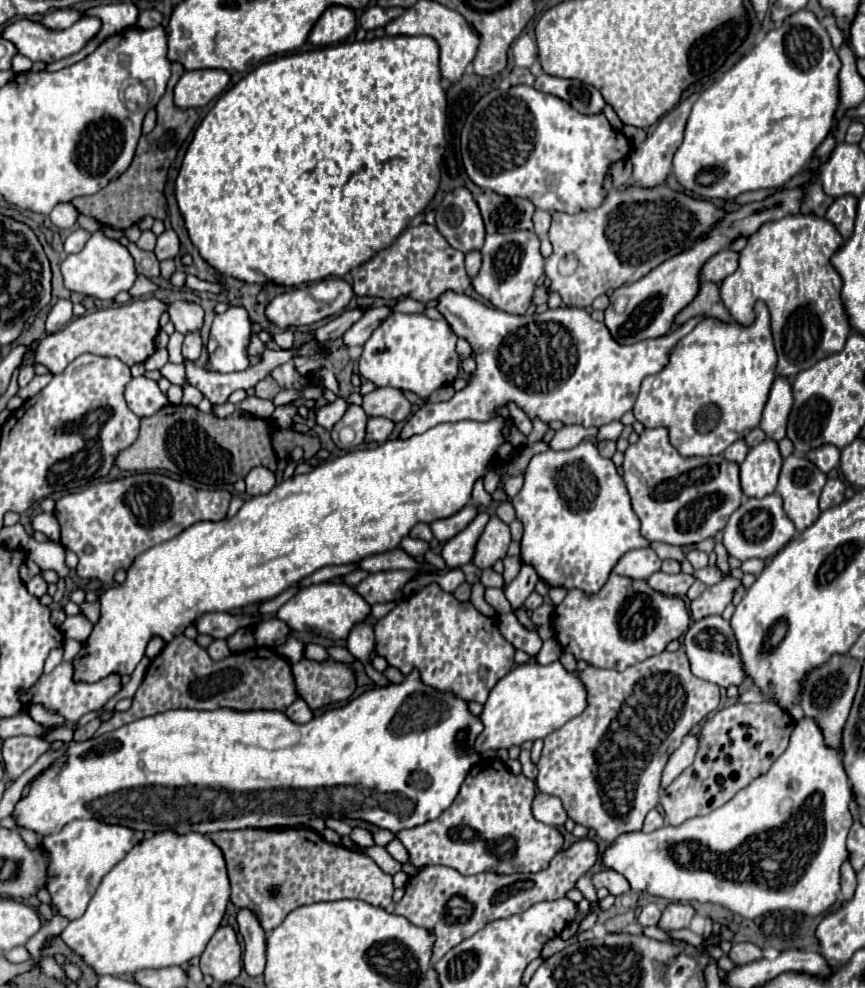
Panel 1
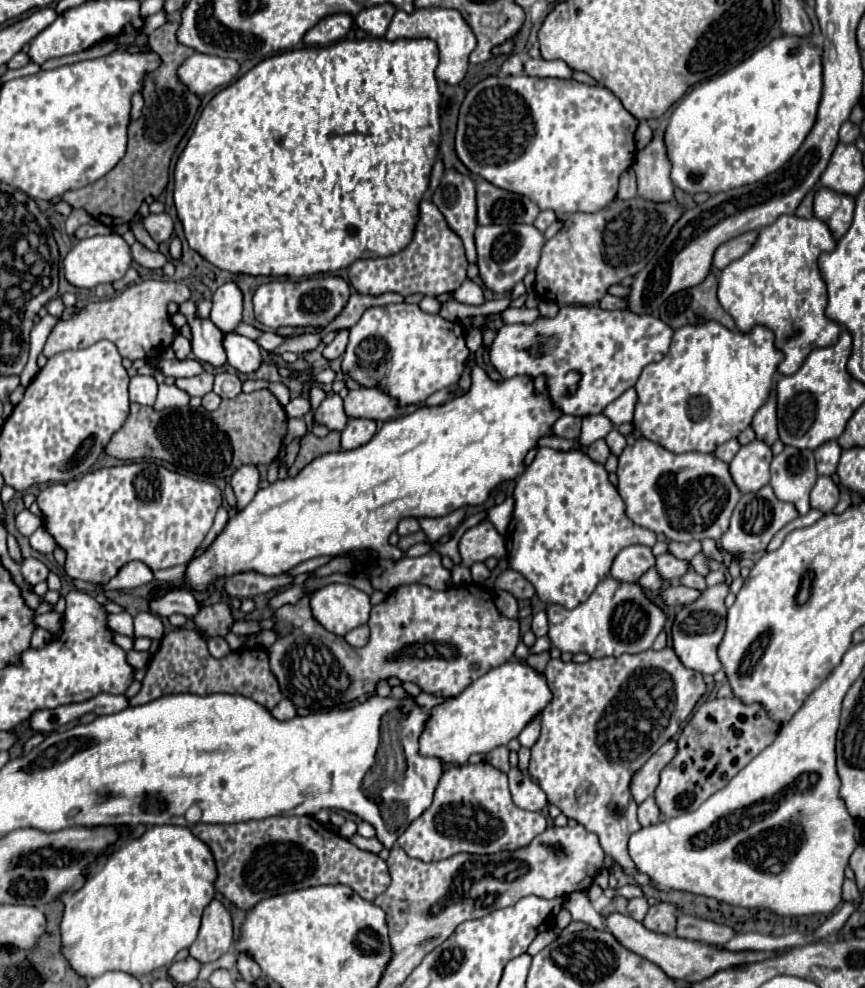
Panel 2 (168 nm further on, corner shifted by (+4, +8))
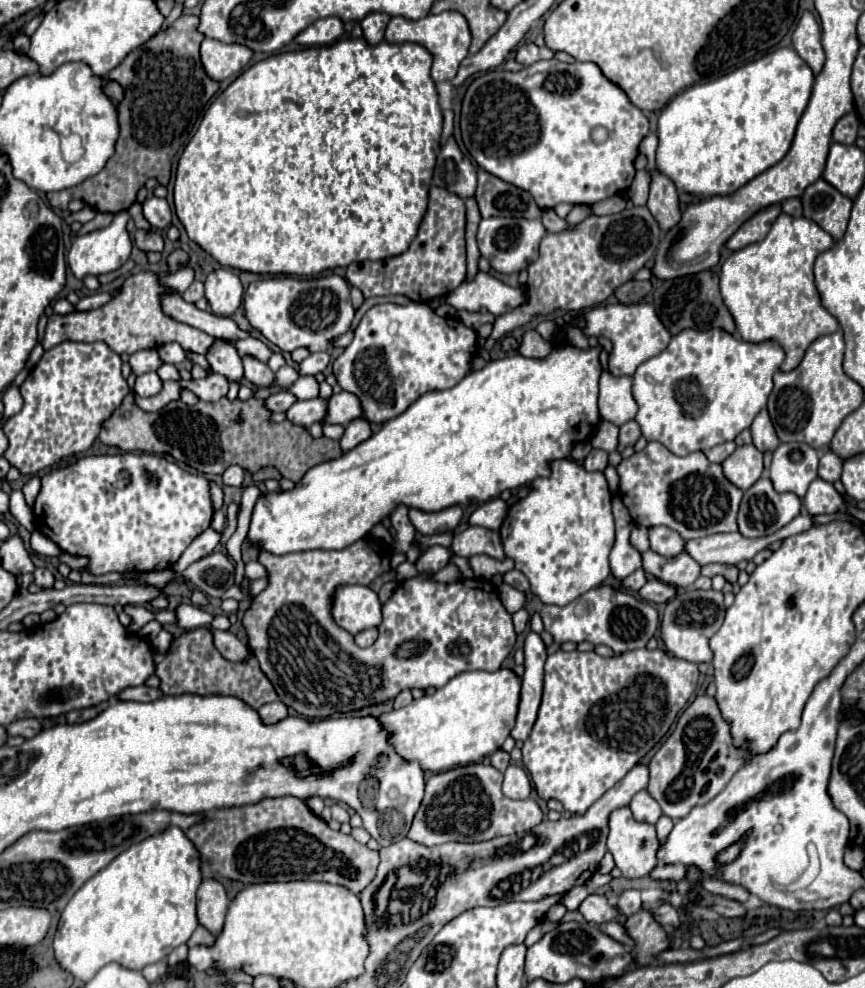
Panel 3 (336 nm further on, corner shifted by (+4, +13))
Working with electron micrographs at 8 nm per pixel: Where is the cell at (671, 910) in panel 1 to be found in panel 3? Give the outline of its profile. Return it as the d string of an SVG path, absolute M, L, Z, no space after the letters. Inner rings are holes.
M647 909L627 917L625 931L637 943L637 947L635 947L635 951L637 951L637 955L635 955L637 965L655 963L655 955L669 947L667 931L663 929L663 925L659 925L655 921L653 913L647 911Z

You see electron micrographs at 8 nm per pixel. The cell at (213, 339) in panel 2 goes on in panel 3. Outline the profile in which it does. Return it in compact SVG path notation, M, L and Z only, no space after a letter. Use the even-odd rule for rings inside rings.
M215 339L215 343L209 347L205 357L207 357L213 373L219 373L219 375L227 377L229 381L239 381L243 377L241 357L239 357L233 343L223 341L223 339Z

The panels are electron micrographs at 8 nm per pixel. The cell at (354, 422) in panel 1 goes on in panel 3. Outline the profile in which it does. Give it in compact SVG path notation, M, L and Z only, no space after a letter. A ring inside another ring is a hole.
M323 397L309 399L309 401L297 401L287 411L287 419L297 425L303 425L303 427L309 427L313 423L321 423L327 415L327 405L329 405L329 401Z

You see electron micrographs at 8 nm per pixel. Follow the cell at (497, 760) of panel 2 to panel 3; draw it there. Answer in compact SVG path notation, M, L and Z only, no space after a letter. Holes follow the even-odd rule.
M503 749L495 751L489 759L491 759L491 765L493 765L497 771L501 771L501 773L509 767L509 753L507 753L507 751L503 751Z

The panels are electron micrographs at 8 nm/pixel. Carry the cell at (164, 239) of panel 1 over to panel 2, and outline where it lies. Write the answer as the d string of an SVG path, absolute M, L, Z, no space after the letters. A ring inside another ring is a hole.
M161 212L161 214L147 214L147 216L141 216L141 214L137 214L135 218L133 218L133 222L139 222L139 224L143 224L143 228L151 234L151 238L155 240L155 242L165 242L165 240L169 240L169 236L171 236L171 232L173 232L173 220L171 220L171 216L167 214L167 212Z

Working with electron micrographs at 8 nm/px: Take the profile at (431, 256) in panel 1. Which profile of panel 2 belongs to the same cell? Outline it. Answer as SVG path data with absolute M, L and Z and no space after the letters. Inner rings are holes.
M423 200L419 206L419 222L411 244L387 258L357 260L349 266L349 282L359 294L381 296L385 292L397 292L401 296L423 294L439 296L455 292L467 278L467 258L461 238L443 222L443 214L431 200Z

